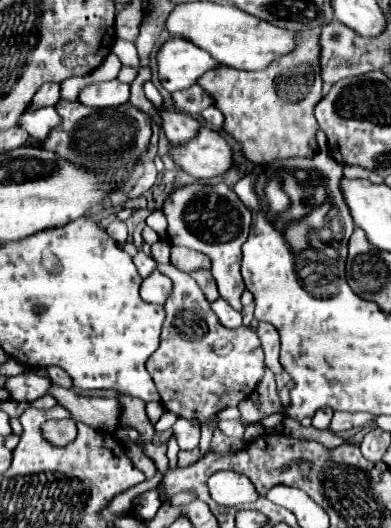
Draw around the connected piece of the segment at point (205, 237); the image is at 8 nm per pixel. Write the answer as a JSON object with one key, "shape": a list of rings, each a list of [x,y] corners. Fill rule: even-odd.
{"shape":[[[186,184],[176,186],[162,204],[162,212],[168,218],[168,238],[174,246],[184,246],[196,252],[202,252],[212,262],[212,276],[218,284],[220,298],[224,298],[236,310],[242,308],[240,294],[244,282],[240,276],[242,262],[242,244],[250,232],[250,210],[240,202],[230,186],[220,184]]]}

